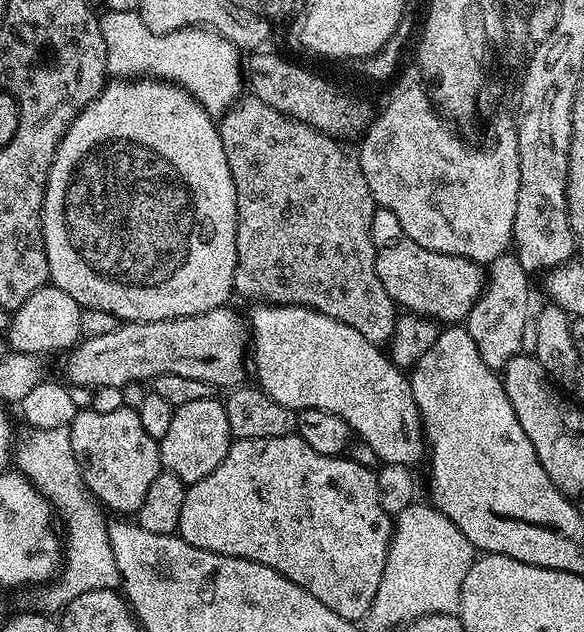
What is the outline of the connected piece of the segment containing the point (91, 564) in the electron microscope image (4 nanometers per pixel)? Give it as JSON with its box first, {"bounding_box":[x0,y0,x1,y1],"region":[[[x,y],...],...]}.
{"bounding_box":[17,426,119,611],"region":[[[69,426],[37,429],[30,434],[32,435],[25,439],[19,451],[17,448],[17,468],[48,498],[57,516],[66,520],[61,570],[57,578],[41,590],[41,608],[46,611],[61,611],[66,608],[68,602],[76,599],[76,595],[84,595],[84,591],[119,588],[116,555],[112,555],[112,543],[108,539],[108,517],[105,517],[107,514],[86,488],[79,465],[75,461]]]}

